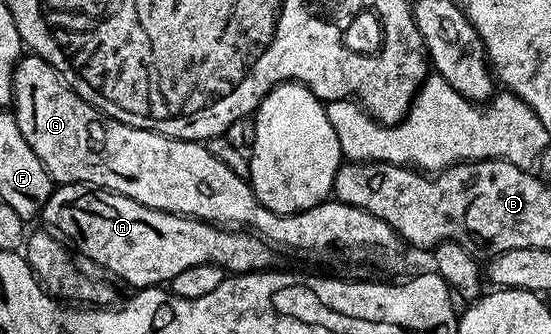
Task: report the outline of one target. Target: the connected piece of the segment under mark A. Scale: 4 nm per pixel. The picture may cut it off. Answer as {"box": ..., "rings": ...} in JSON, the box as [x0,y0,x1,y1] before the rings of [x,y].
{"box":[41,185,273,291],"rings":[[[59,185],[45,203],[41,217],[93,264],[108,269],[135,291],[166,286],[181,271],[197,267],[197,263],[219,265],[231,275],[258,273],[273,265],[272,246],[254,232],[150,209],[125,195],[93,185]]]}

